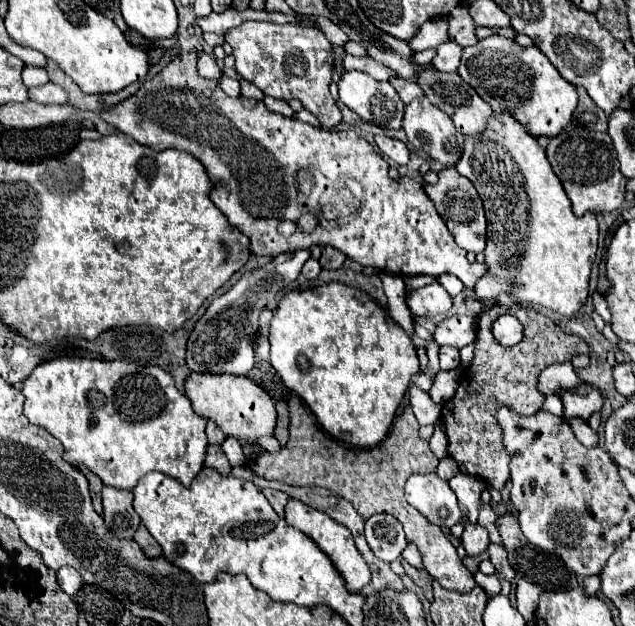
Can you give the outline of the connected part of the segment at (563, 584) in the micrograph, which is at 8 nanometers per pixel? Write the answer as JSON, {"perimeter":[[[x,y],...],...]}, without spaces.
{"perimeter":[[[504,515],[504,517],[498,517],[496,521],[498,529],[500,529],[500,535],[502,535],[502,541],[504,541],[504,547],[508,551],[508,561],[510,565],[524,575],[524,579],[536,583],[542,591],[570,591],[578,585],[578,579],[576,579],[576,573],[572,573],[564,561],[556,555],[556,553],[548,553],[544,549],[538,549],[536,545],[532,545],[530,541],[526,541],[522,537],[522,531],[520,531],[520,525],[518,525],[518,519],[512,517],[512,515]]]}

